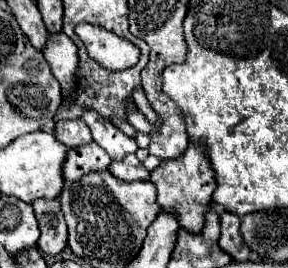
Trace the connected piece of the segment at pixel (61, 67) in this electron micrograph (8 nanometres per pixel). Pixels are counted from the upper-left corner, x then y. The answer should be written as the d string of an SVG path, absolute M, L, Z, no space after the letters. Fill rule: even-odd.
M48 35L48 43L42 49L44 59L50 63L54 77L60 81L62 91L74 89L74 71L78 67L78 49L76 45L64 35Z

